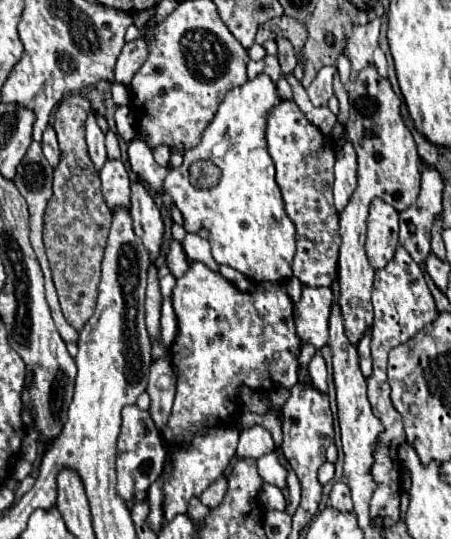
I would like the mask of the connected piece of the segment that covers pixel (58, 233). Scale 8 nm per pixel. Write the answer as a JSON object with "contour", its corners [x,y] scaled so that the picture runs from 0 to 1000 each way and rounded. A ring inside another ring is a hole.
{"contour":[[[151,176],[120,213],[120,243],[137,280],[137,295],[120,314],[120,362],[106,373],[98,403],[98,458],[115,495],[115,518],[129,540],[129,558],[137,581],[164,610],[182,614],[182,603],[208,581],[208,558],[222,525],[222,488],[235,458],[235,440],[244,429],[248,395],[226,373],[222,328],[200,306],[191,284],[191,217],[204,210],[204,195],[182,176]]]}

